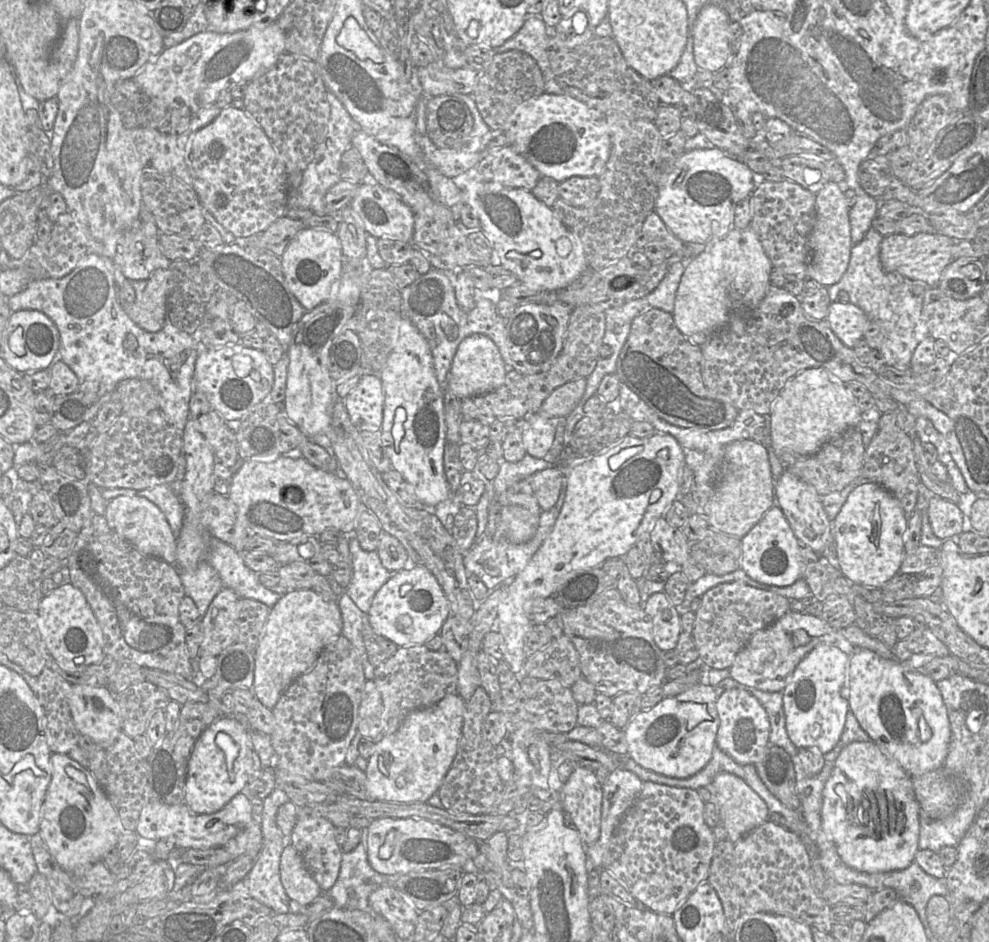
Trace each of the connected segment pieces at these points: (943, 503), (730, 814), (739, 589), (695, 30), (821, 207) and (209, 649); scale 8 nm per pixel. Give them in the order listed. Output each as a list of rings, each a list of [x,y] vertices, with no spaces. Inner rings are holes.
[[[934,496],[929,501],[927,513],[938,538],[956,539],[963,532],[963,513],[953,502]]]
[[[720,772],[709,786],[732,843],[769,820],[766,803],[742,778]]]
[[[724,582],[710,588],[701,597],[692,631],[704,666],[729,669],[738,652],[757,631],[771,625],[788,611],[791,611],[790,600],[770,590],[742,582]]]
[[[707,4],[701,8],[691,30],[694,60],[699,69],[717,73],[726,68],[731,56],[729,24],[730,17],[720,6]]]
[[[827,182],[815,195],[816,215],[808,238],[810,261],[807,279],[815,280],[822,287],[827,287],[840,281],[849,264],[853,246],[849,222],[850,208],[847,206],[844,193],[835,182]]]
[[[222,587],[200,619],[203,640],[199,656],[217,657],[227,646],[237,641],[237,603],[239,597]]]

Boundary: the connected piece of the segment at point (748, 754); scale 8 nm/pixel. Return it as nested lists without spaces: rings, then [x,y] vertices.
[[[732,688],[718,696],[719,728],[717,746],[741,764],[754,764],[769,744],[770,722],[758,699],[744,688]]]

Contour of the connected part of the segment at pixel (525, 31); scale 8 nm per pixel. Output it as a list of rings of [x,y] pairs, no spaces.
[[[528,14],[521,29],[495,51],[497,53],[519,50],[529,54],[541,69],[545,92],[564,94],[565,91],[556,81],[548,60],[548,41],[554,36],[554,28],[547,26],[540,16]]]

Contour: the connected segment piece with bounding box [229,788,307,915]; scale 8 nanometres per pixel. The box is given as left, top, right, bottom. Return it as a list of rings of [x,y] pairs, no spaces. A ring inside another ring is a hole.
[[[275,788],[270,795],[263,799],[264,807],[261,813],[263,843],[258,858],[249,873],[229,889],[233,893],[239,893],[242,896],[249,896],[257,900],[258,902],[269,907],[273,914],[306,915],[307,907],[300,905],[286,894],[280,876],[281,854],[284,848],[290,844],[291,835],[286,837],[283,835],[281,829],[277,825],[276,816],[279,807],[288,801],[290,801],[290,798],[286,795],[286,793],[277,788]]]

